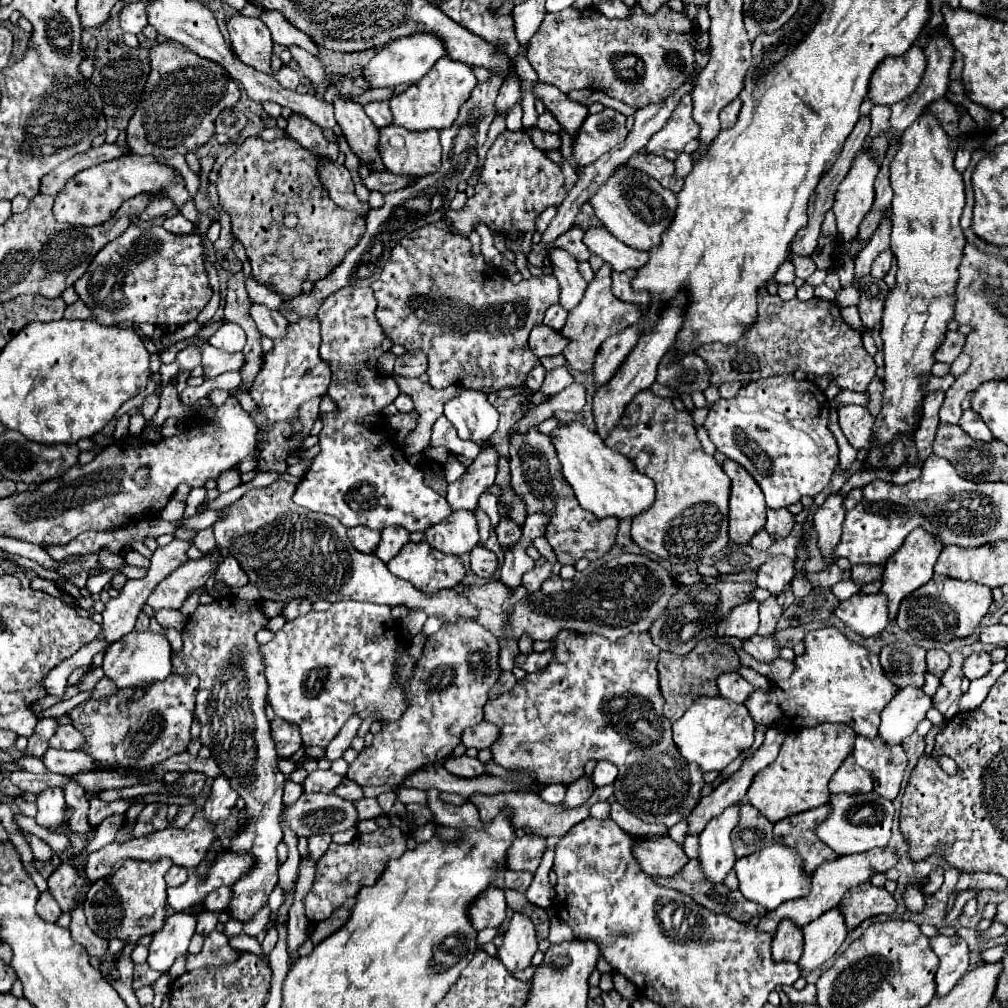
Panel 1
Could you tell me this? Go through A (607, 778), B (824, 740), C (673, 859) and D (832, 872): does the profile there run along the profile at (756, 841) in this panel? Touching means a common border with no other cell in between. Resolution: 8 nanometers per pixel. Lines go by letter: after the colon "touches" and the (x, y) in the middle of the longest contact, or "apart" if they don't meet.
A: apart
B: touches (759, 811)
C: apart
D: apart

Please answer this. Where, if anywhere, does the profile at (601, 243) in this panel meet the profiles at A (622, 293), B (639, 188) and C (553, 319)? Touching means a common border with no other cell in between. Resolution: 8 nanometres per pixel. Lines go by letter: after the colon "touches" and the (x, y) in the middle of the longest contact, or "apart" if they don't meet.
A: touches (625, 270)
B: touches (621, 241)
C: apart

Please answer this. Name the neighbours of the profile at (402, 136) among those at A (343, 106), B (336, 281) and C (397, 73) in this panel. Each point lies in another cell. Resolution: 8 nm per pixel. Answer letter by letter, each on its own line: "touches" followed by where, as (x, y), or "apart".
A: touches (378, 152)
B: touches (440, 156)
C: apart

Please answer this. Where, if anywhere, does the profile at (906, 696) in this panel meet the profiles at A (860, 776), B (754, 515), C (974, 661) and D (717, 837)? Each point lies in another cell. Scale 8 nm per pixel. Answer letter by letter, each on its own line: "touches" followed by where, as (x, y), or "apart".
A: apart
B: apart
C: apart
D: apart

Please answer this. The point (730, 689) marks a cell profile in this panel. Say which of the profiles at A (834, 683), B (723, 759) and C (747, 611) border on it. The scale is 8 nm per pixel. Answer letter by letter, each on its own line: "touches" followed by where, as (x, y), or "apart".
A: touches (748, 695)
B: touches (730, 700)
C: apart

